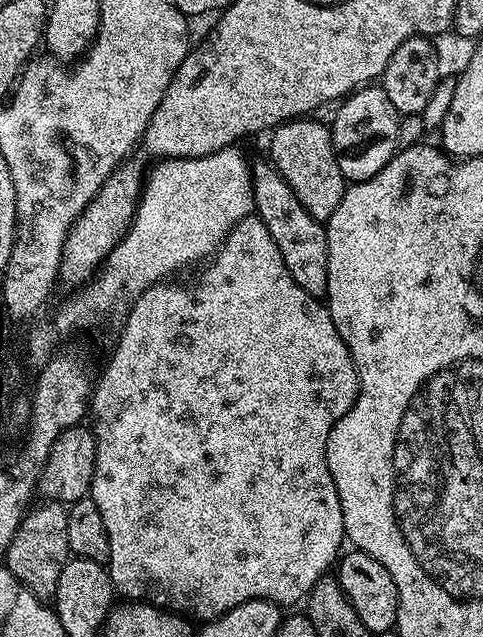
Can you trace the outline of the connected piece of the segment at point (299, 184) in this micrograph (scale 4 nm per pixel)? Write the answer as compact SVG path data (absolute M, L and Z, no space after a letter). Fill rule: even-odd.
M300 117L286 123L280 123L270 132L269 138L271 138L269 162L275 170L281 173L281 177L287 182L289 189L293 189L293 193L297 193L297 201L301 201L301 205L305 205L305 213L309 213L309 217L320 221L331 219L337 205L341 205L345 180L337 165L330 126L326 122L318 123L315 117Z

